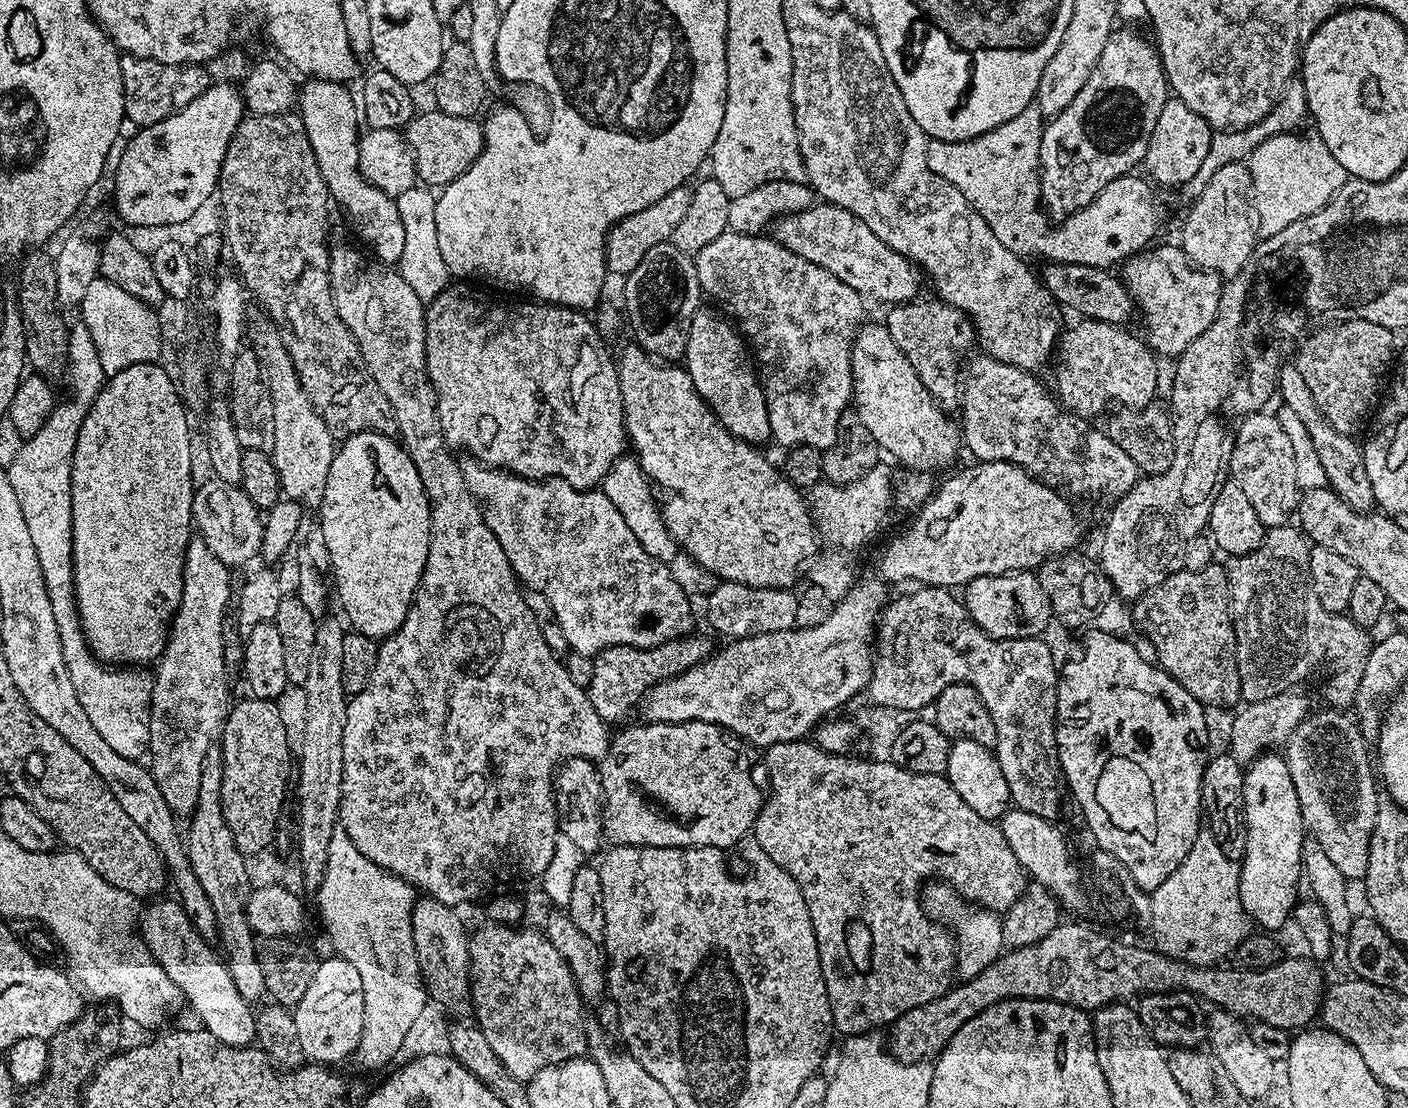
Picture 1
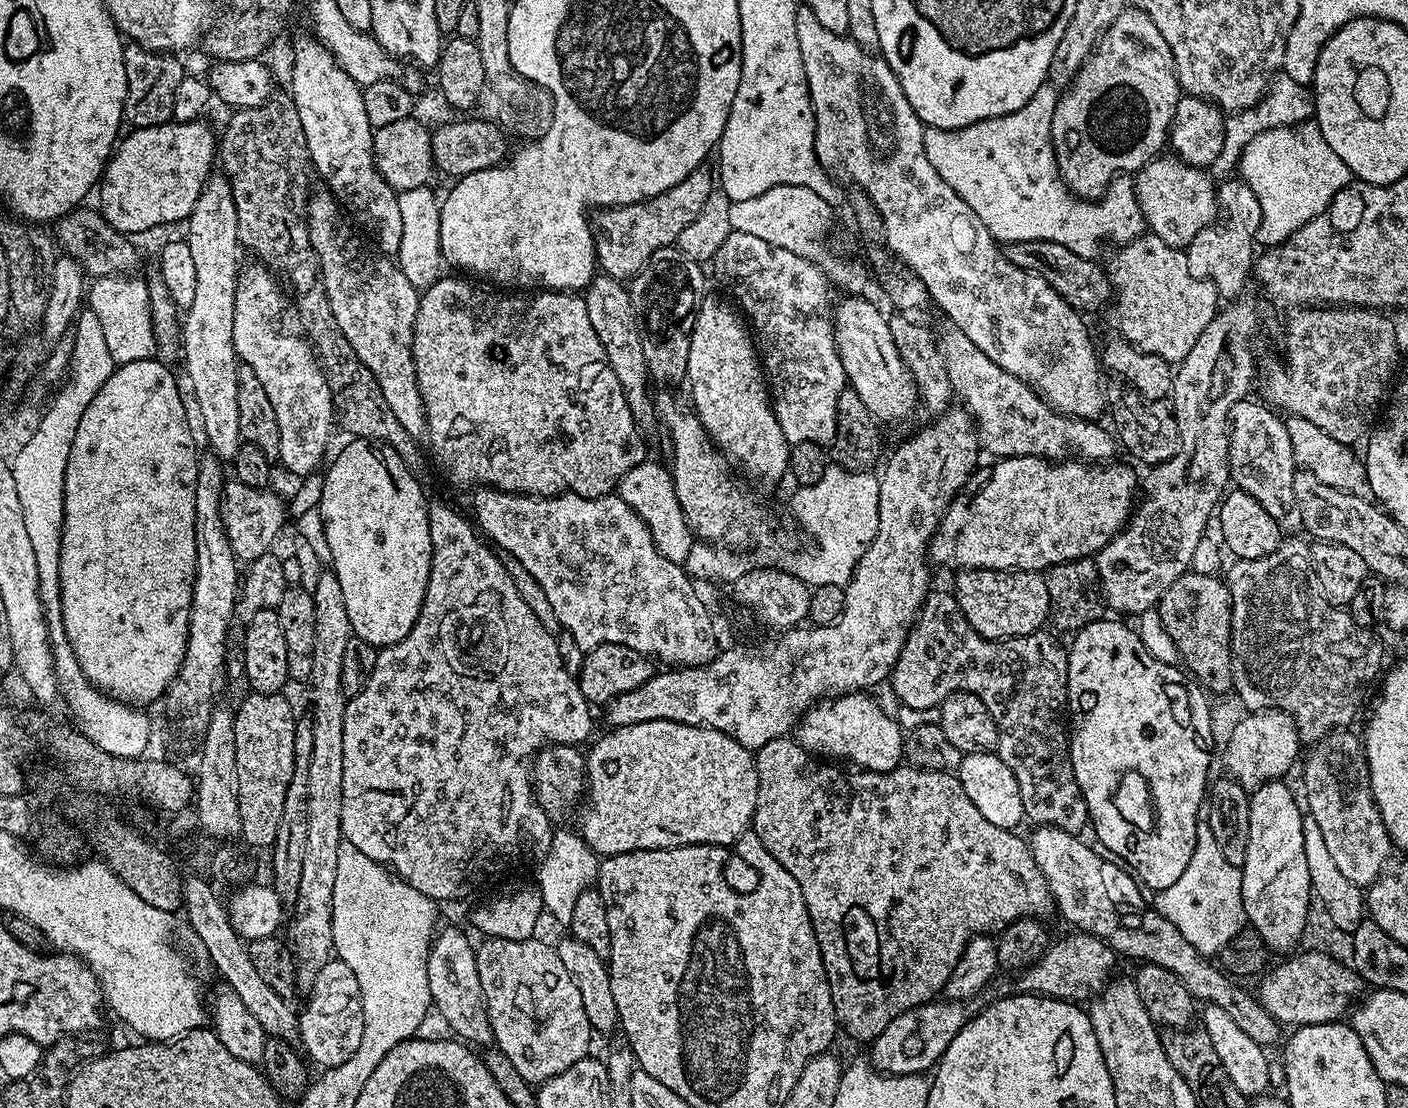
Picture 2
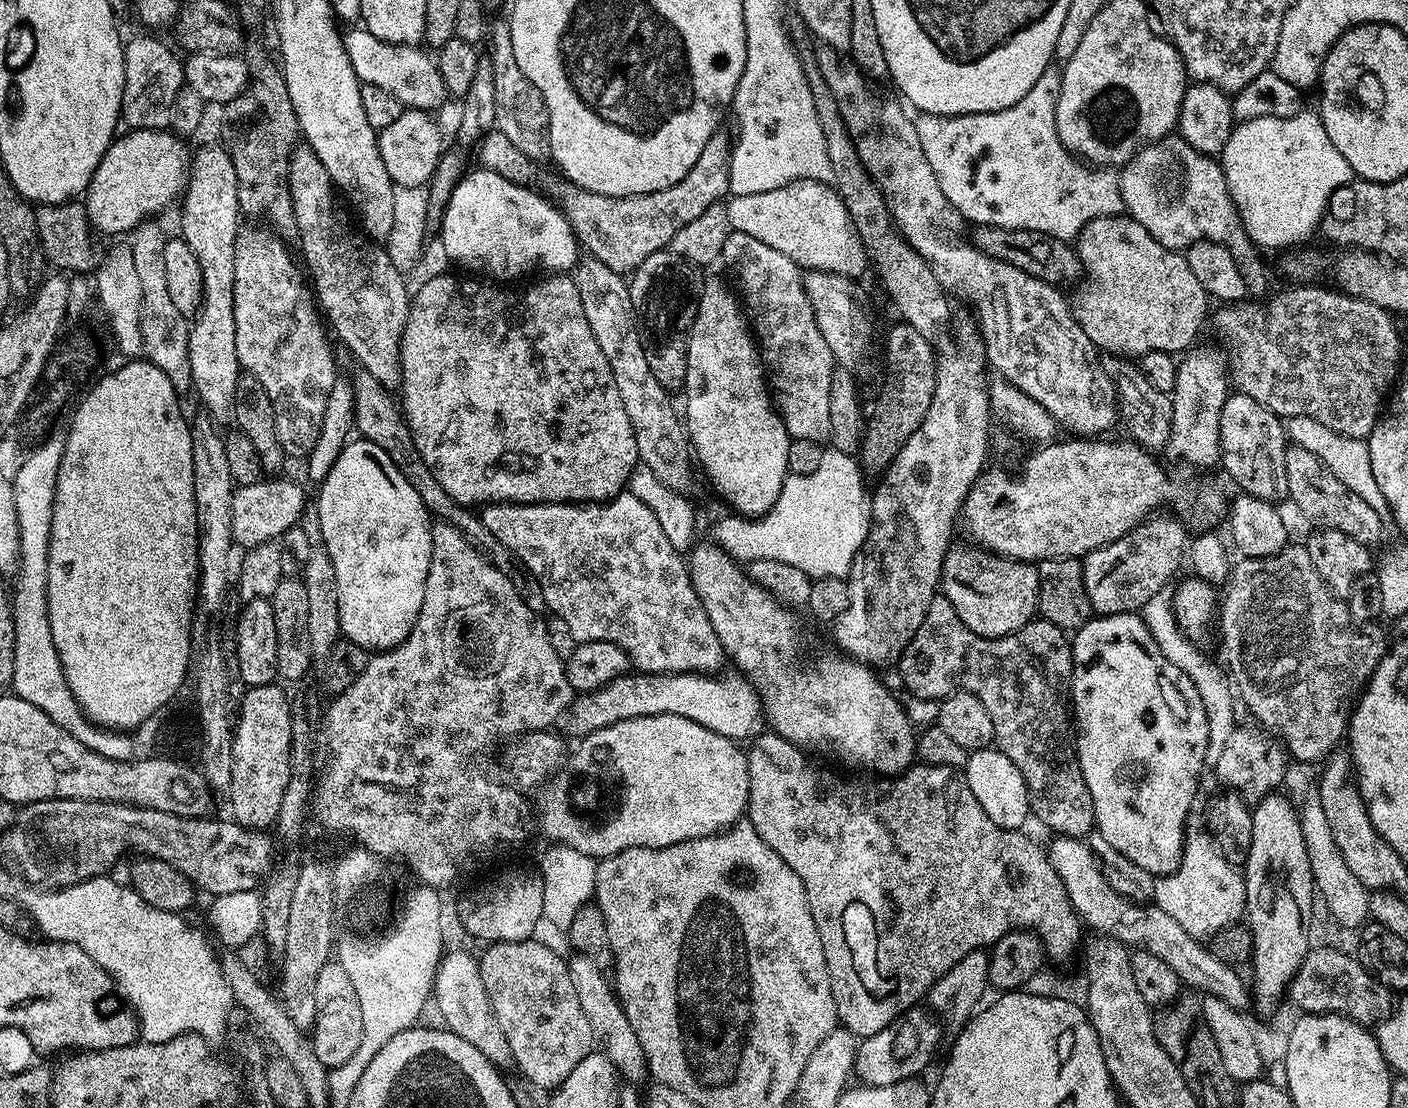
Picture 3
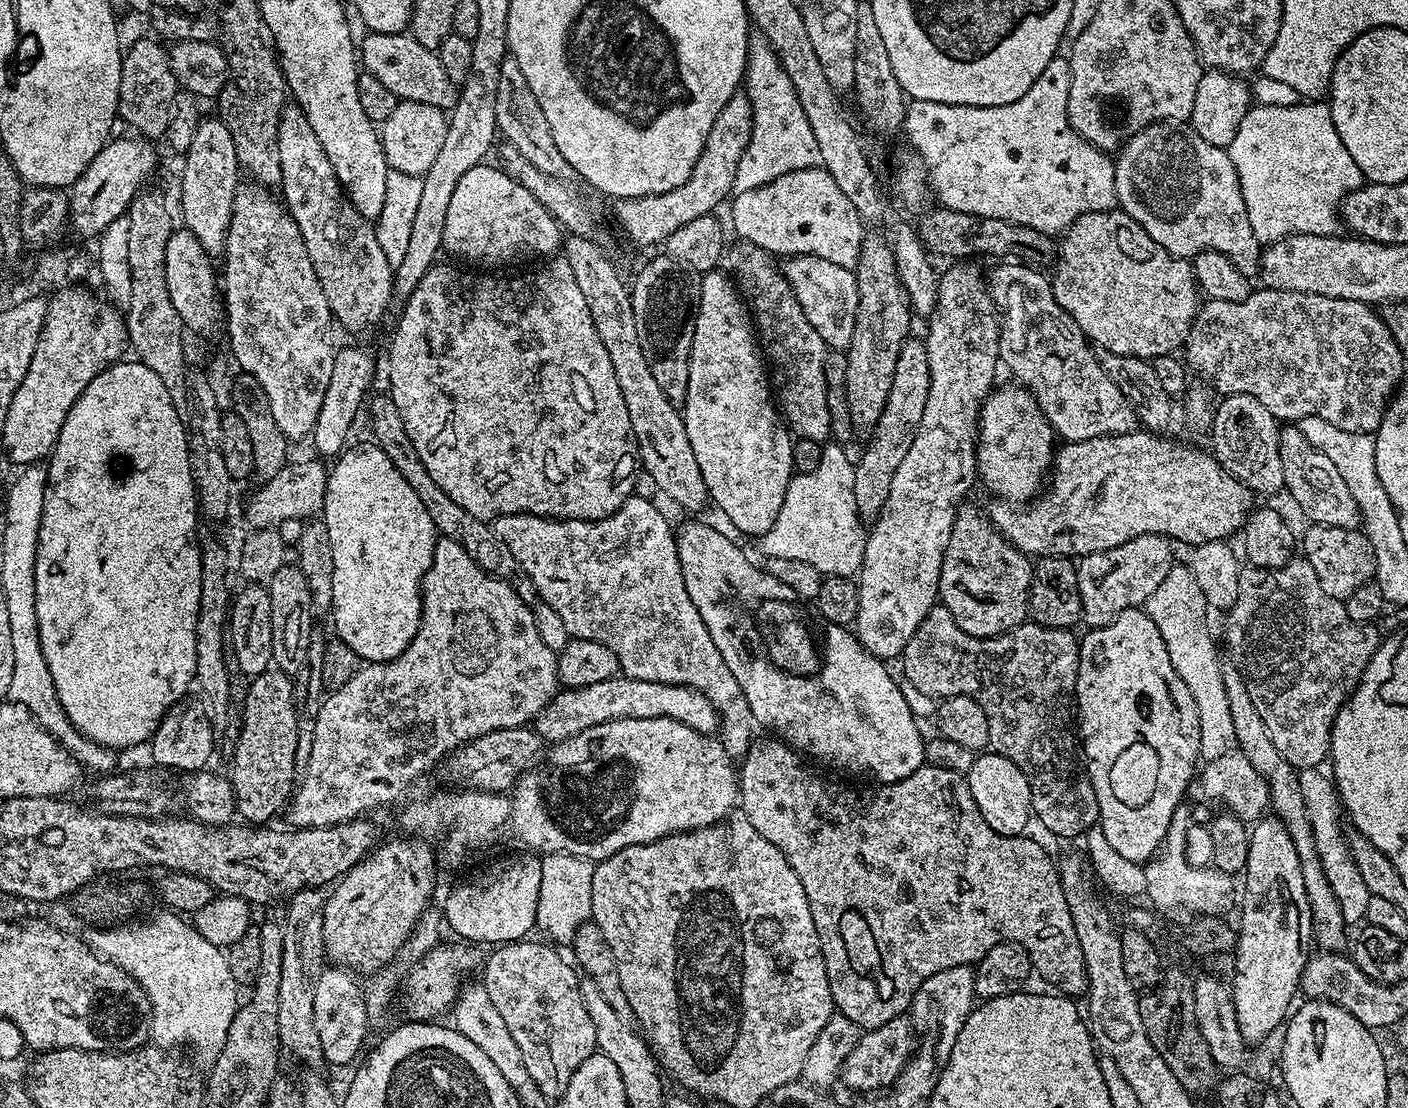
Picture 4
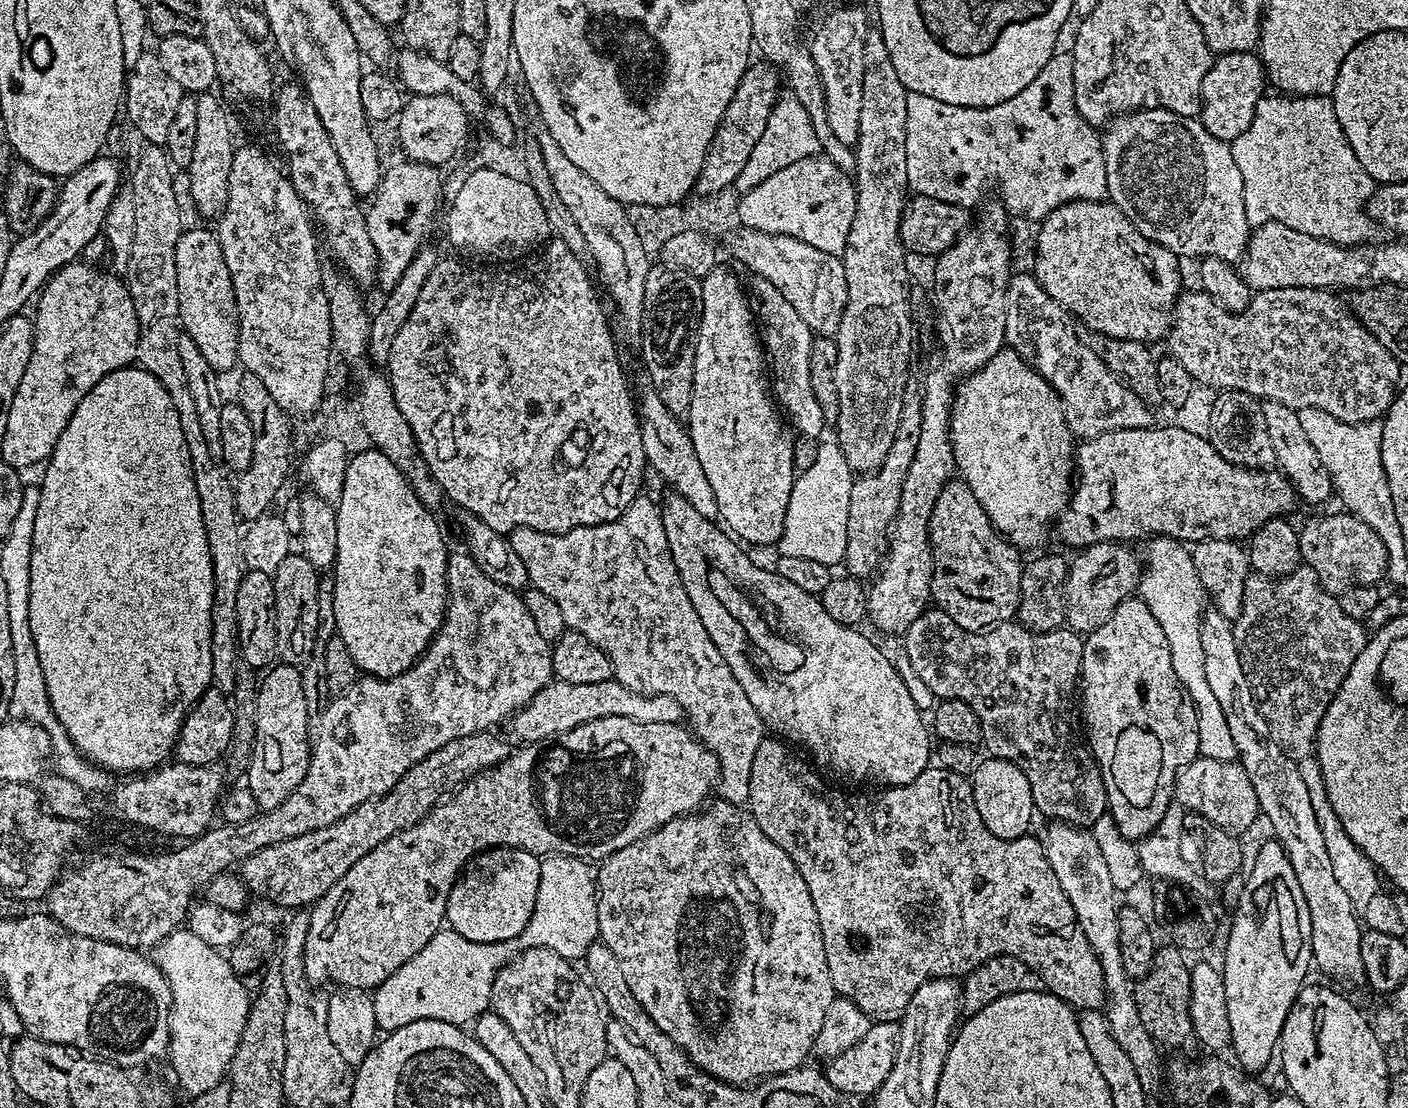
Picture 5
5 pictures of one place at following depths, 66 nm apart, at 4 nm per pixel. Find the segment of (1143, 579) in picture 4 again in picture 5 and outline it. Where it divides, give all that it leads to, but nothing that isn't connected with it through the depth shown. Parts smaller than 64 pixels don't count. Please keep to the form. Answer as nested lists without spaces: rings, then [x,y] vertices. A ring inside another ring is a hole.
[[[1116,542],[1107,544],[1091,544],[1089,548],[1077,551],[1076,557],[1071,557],[1068,565],[1068,577],[1066,578],[1066,586],[1064,587],[1064,601],[1068,607],[1068,615],[1066,617],[1067,627],[1074,632],[1087,634],[1098,630],[1098,626],[1105,624],[1114,614],[1114,610],[1118,610],[1118,606],[1124,600],[1129,599],[1139,589],[1140,579],[1142,577],[1142,564],[1136,561],[1136,556],[1132,552],[1127,552],[1127,547],[1121,546]]]

